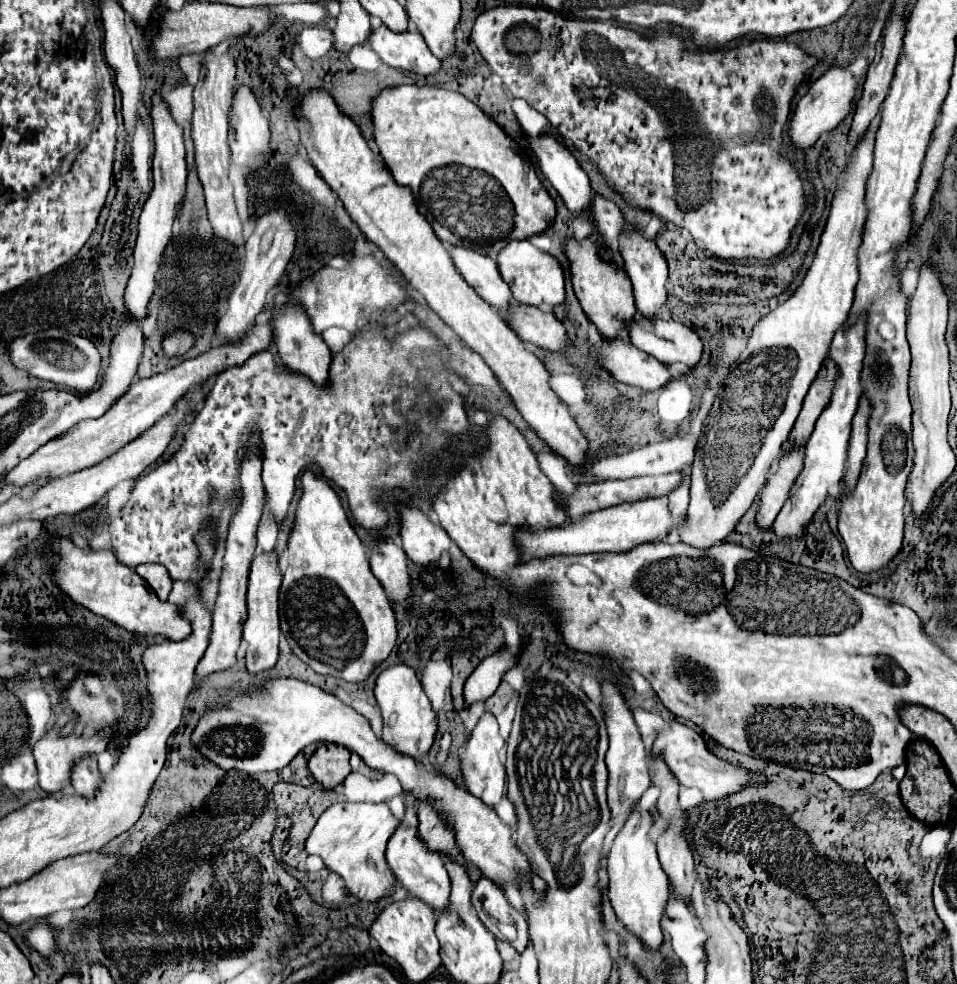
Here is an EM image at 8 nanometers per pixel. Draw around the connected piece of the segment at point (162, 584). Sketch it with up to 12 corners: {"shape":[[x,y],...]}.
{"shape":[[140,565],[136,573],[148,579],[160,601],[168,599],[172,579],[162,565]]}

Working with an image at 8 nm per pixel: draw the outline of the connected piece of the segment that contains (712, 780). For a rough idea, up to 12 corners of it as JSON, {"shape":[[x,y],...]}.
{"shape":[[678,721],[656,733],[680,785],[724,799],[762,775],[714,757],[694,729]]}

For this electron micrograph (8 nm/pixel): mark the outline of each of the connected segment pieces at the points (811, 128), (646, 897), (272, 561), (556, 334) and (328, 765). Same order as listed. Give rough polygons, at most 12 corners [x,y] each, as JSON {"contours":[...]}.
{"contours":[[[830,67],[796,105],[790,137],[812,147],[850,113],[856,77]],[[630,819],[608,853],[618,921],[658,951],[670,885],[648,839]],[[254,557],[244,621],[246,669],[278,661],[280,567]],[[512,305],[508,325],[522,341],[560,353],[568,331],[552,311]],[[320,745],[310,773],[322,789],[336,789],[350,773],[350,751]]]}

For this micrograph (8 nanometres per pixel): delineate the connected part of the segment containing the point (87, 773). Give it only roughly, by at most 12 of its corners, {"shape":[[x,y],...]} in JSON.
{"shape":[[94,757],[72,769],[76,795],[94,797],[102,775]]}

